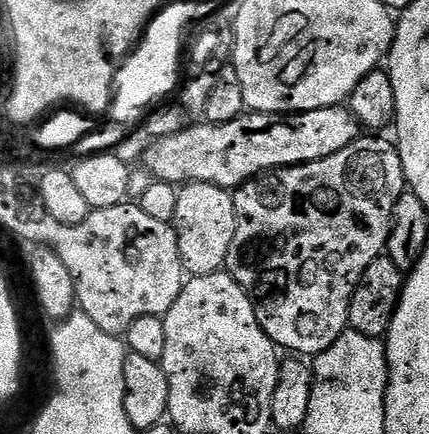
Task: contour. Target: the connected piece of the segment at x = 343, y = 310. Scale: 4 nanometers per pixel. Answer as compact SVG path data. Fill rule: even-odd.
M360 136L348 148L328 156L324 160L305 162L302 166L284 166L280 170L263 172L257 178L242 183L233 191L236 208L236 236L232 240L232 248L226 257L225 269L234 275L237 282L246 287L246 293L254 301L256 320L260 320L260 328L274 341L275 346L298 356L317 356L324 353L348 329L350 324L350 305L352 296L360 284L360 276L372 264L372 260L383 257L390 240L390 229L394 226L394 209L401 194L407 193L408 187L404 176L404 164L400 160L400 152L393 141L384 136ZM246 254L266 254L262 262L246 262Z

